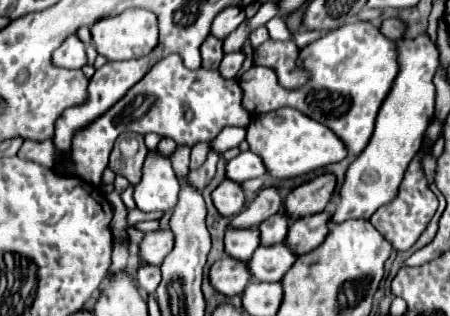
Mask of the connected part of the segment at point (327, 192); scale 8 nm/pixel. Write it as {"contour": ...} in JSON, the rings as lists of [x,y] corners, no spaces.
{"contour":[[[330,174],[312,178],[310,182],[288,192],[282,210],[288,210],[288,214],[292,214],[292,220],[318,214],[330,202],[334,188],[336,188],[336,178]]]}

